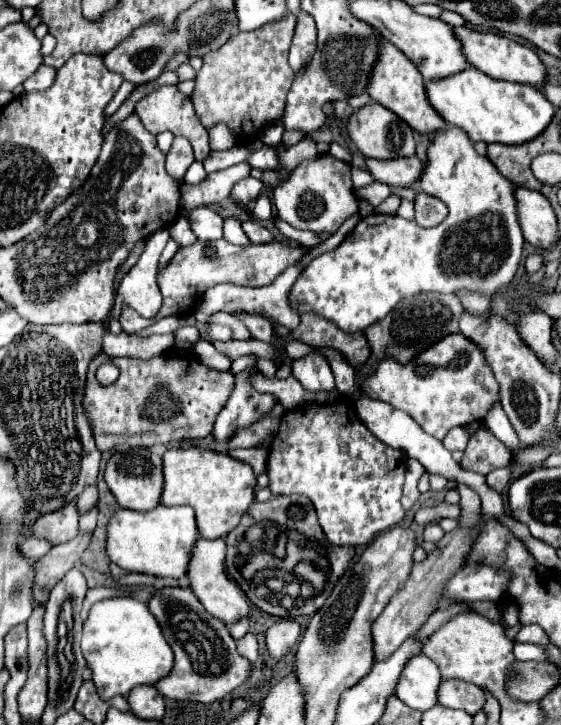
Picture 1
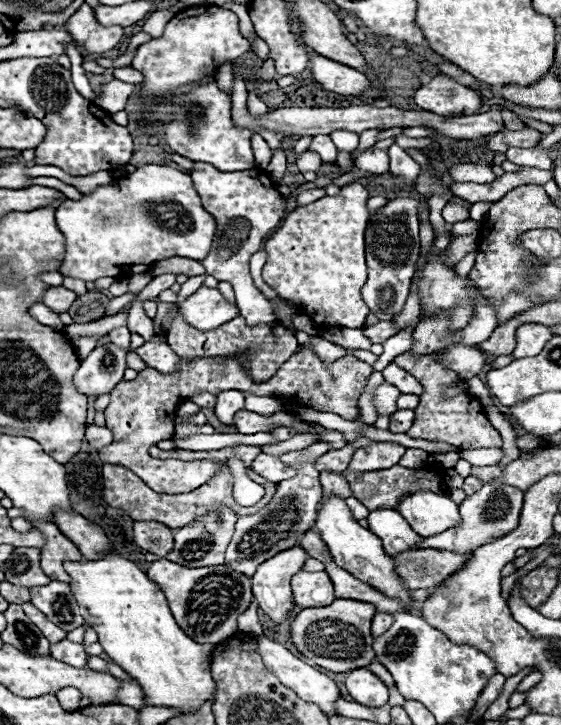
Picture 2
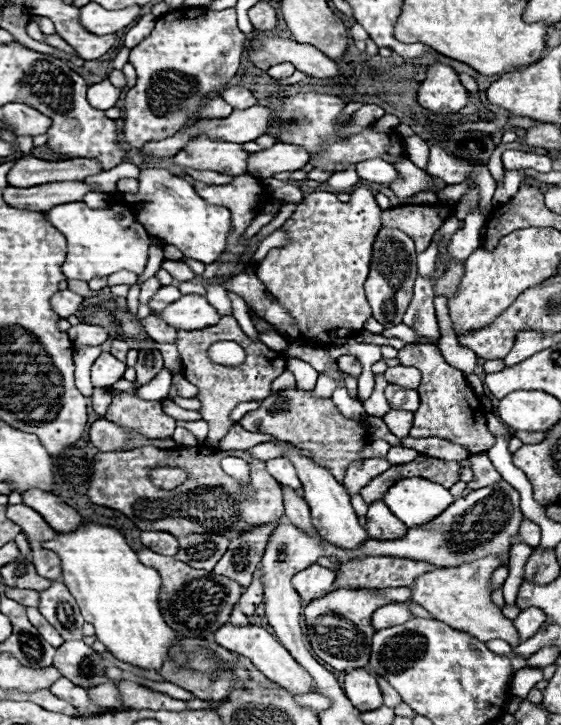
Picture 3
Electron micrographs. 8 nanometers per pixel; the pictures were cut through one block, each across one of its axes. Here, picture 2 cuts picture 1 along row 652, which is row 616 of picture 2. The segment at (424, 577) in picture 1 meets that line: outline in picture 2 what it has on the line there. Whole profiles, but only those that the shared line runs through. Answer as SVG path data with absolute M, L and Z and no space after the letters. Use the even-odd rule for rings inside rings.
M378 612L372 620L372 634L374 638L382 636L384 630L388 630L392 626L392 614L384 614L384 612Z

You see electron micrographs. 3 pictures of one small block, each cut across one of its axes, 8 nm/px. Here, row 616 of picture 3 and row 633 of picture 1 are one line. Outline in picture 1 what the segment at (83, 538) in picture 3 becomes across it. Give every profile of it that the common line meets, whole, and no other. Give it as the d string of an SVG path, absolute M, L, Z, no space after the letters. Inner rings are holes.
M130 596L102 600L92 606L88 624L84 624L82 652L94 672L94 684L102 700L128 696L128 692L140 684L154 686L168 676L174 666L174 652L166 642L160 624L144 602Z

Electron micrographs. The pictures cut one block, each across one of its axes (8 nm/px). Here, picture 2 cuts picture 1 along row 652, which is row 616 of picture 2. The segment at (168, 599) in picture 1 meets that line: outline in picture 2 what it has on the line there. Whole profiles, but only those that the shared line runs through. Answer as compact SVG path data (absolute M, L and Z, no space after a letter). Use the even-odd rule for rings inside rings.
M156 560L148 568L148 578L166 594L170 610L180 628L200 644L218 644L238 630L238 616L252 604L252 584L242 572L226 566L184 568L170 560Z

